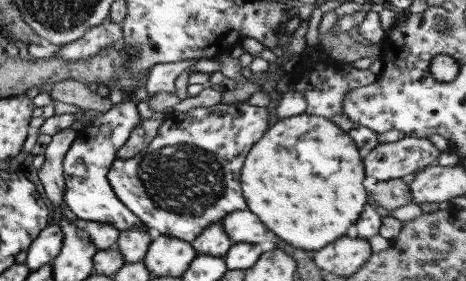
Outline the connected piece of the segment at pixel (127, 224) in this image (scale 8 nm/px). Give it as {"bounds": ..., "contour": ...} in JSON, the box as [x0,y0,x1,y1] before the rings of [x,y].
{"bounds":[62,97,147,231],"contour":[[[129,97],[129,100],[121,99],[107,111],[101,112],[101,115],[94,118],[91,123],[84,124],[80,130],[76,131],[77,138],[71,142],[62,161],[63,180],[65,181],[62,204],[69,216],[109,225],[118,231],[135,230],[137,227],[147,228],[141,220],[129,212],[129,209],[125,208],[121,201],[117,200],[106,178],[116,158],[117,150],[125,143],[131,129],[139,121],[139,113],[135,106],[133,97]]]}

